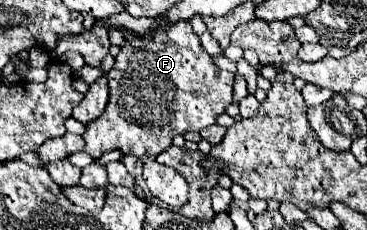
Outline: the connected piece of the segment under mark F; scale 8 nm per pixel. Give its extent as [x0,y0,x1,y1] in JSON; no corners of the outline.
[83,22,233,210]

